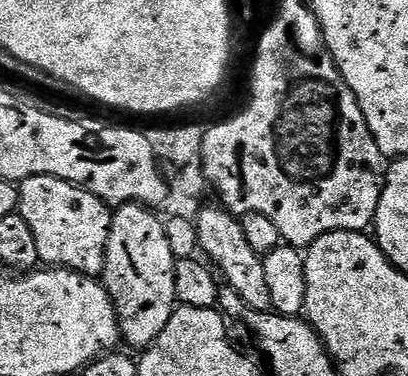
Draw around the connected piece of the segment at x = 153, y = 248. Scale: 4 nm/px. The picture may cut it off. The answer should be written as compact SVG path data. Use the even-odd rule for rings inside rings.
M121 204L114 209L101 277L101 283L119 315L122 339L128 340L138 350L150 348L161 330L169 326L169 318L177 307L177 255L167 237L166 226L155 216L158 215L142 204Z

